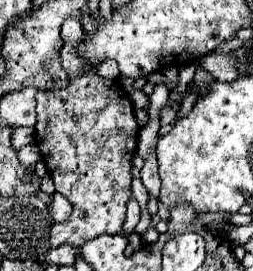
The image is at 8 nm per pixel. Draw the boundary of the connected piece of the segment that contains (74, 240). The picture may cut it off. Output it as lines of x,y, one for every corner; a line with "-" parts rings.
75,16
63,22
61,36
65,40
61,60
71,82
63,90
37,92
35,144
47,164
55,190
73,204
69,222
51,226
49,242
53,248
71,244
79,252
83,242
99,234
121,234
131,198
131,160
137,150
139,124
135,108
119,80
103,78
95,68
83,72
83,62
75,54
75,46
83,38
83,28

